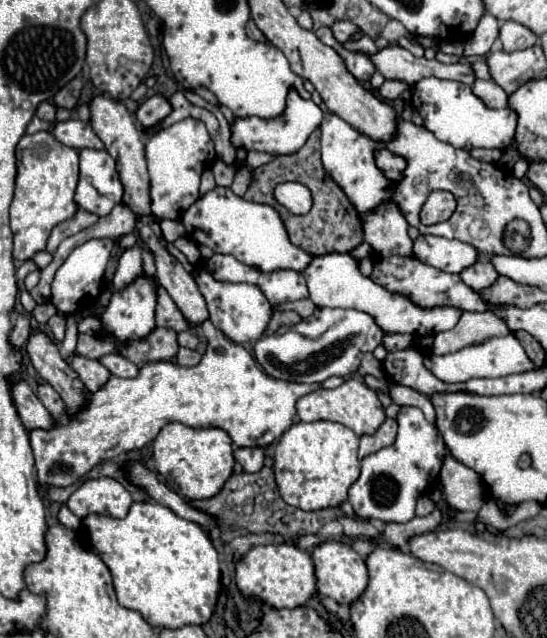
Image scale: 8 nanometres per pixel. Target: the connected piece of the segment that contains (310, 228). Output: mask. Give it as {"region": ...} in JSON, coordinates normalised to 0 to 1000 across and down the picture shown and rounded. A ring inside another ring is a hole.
{"region":[[[580,202],[580,205],[572,205],[572,212],[561,218],[558,230],[550,230],[550,237],[543,243],[503,246],[499,252],[463,265],[463,271],[459,271],[463,284],[455,287],[455,296],[444,306],[444,312],[466,315],[466,318],[492,318],[495,324],[503,324],[514,334],[514,343],[517,343],[517,350],[525,356],[532,381],[550,387],[565,400],[594,400],[594,397],[609,397],[609,393],[638,397],[664,378],[660,340],[656,340],[653,328],[638,318],[638,312],[627,303],[627,296],[590,265],[583,215],[587,215],[587,205]],[[521,284],[543,284],[543,287],[558,290],[569,299],[572,324],[569,324],[565,334],[536,337],[514,318],[506,318],[506,312],[499,306],[499,296],[503,296],[503,290],[521,287]]]}

